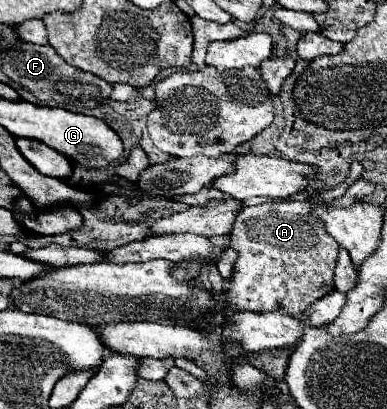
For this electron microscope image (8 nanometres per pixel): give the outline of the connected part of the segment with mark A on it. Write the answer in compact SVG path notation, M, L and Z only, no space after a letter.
M274 202L274 204L260 204L260 206L246 206L234 222L230 238L230 248L238 252L238 262L234 268L234 276L230 278L226 294L226 302L236 310L284 310L294 318L302 318L302 312L318 298L326 296L334 290L332 270L336 264L338 242L326 232L326 224L314 216L312 202Z

